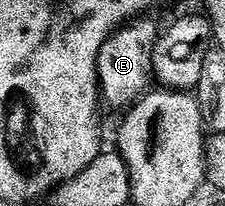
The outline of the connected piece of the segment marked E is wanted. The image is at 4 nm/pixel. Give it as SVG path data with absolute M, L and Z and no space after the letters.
M136 19L127 22L114 35L105 42L99 56L99 90L102 99L111 108L132 107L148 91L147 83L153 80L154 56L153 49L161 35L158 28L151 20Z

